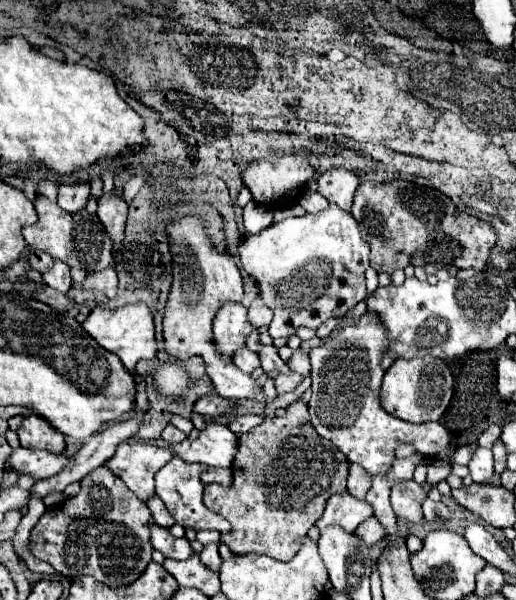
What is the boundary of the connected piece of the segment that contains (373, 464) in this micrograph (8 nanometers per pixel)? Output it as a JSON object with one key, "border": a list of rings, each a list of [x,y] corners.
{"border":[[[364,314],[356,320],[340,322],[340,326],[336,326],[332,334],[326,336],[318,348],[310,350],[310,362],[312,362],[312,398],[308,402],[310,422],[318,432],[318,436],[330,440],[342,454],[346,454],[350,464],[360,464],[370,476],[386,474],[390,470],[394,462],[394,452],[400,444],[412,444],[416,452],[420,452],[424,458],[436,458],[442,452],[442,448],[450,444],[450,434],[440,422],[408,424],[382,410],[378,402],[380,384],[384,376],[380,360],[388,342],[390,342],[388,332],[380,324],[380,320],[372,314]]]}

